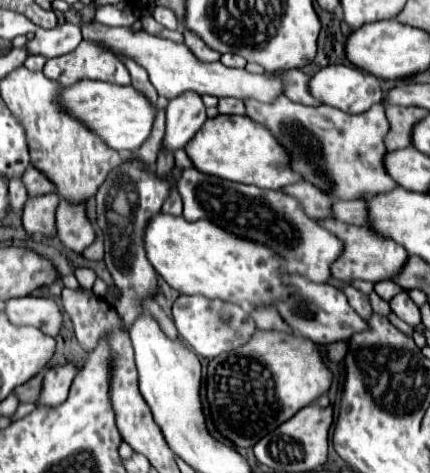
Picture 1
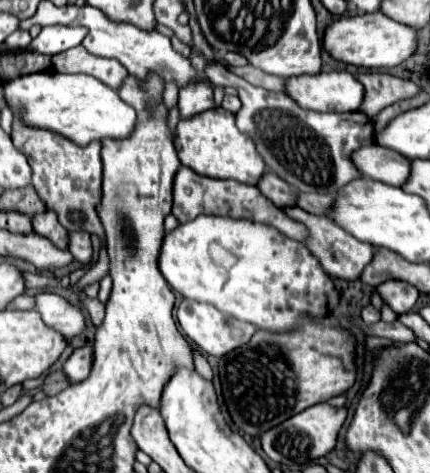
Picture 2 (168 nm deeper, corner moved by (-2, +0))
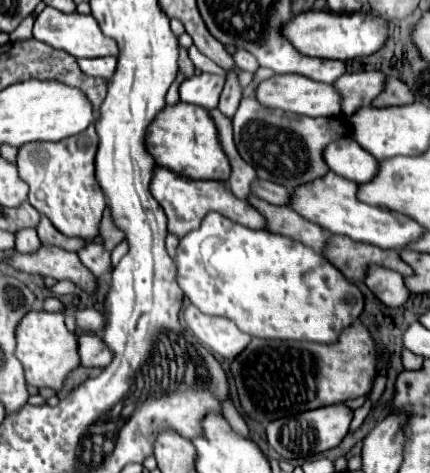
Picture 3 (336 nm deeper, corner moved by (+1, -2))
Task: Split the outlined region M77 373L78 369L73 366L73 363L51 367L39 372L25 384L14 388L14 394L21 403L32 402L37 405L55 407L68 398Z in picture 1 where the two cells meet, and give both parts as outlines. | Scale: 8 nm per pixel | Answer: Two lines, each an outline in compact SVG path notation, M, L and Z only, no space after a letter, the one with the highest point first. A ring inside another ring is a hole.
M73 363L45 369L42 392L37 405L55 407L68 398L75 375L78 373Z
M44 371L33 376L33 378L29 379L25 384L21 384L21 386L14 388L14 394L17 395L21 403L37 403L42 392L43 380Z

